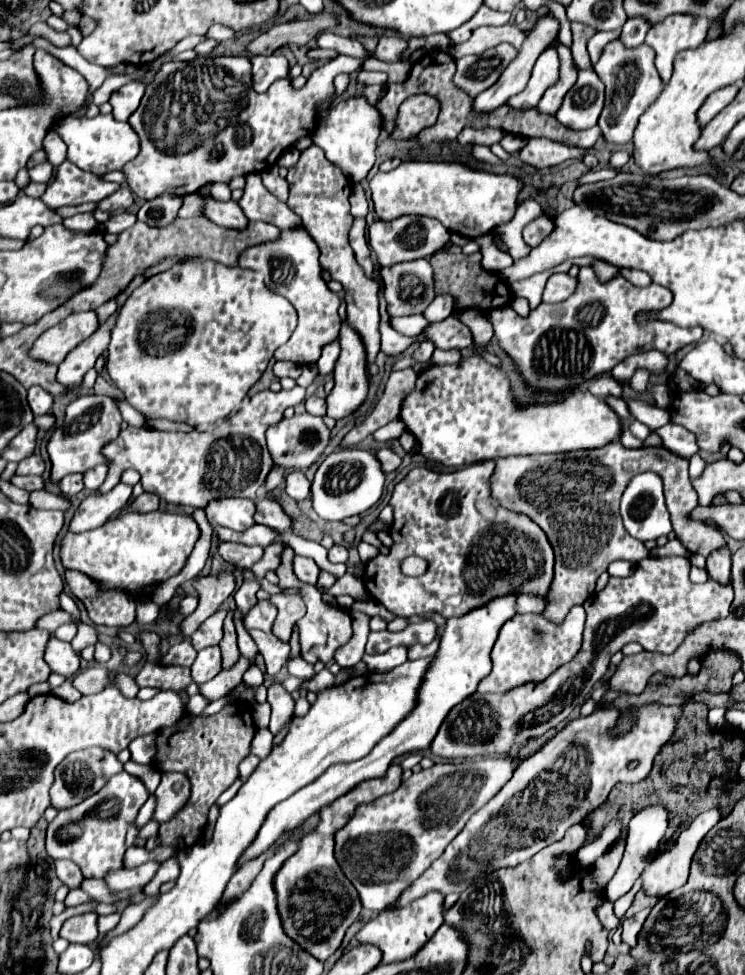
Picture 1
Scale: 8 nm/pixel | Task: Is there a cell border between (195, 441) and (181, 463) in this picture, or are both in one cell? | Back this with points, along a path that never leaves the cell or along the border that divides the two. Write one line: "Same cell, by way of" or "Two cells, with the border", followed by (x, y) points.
Same cell, by way of (187, 454)

